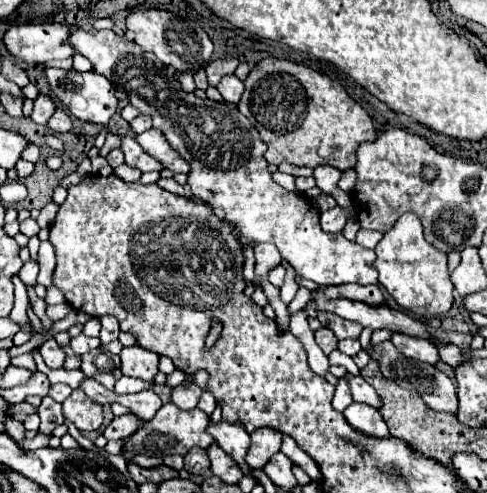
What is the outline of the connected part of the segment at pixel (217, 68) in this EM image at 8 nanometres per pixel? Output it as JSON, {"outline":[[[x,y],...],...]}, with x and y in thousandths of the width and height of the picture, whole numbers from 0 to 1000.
{"outline":[[[458,114],[458,118],[433,122],[433,130],[421,134],[429,170],[433,170],[433,174],[446,174],[450,162],[454,162],[462,150],[478,150],[487,134],[491,134],[491,122],[478,118],[478,114]]]}

